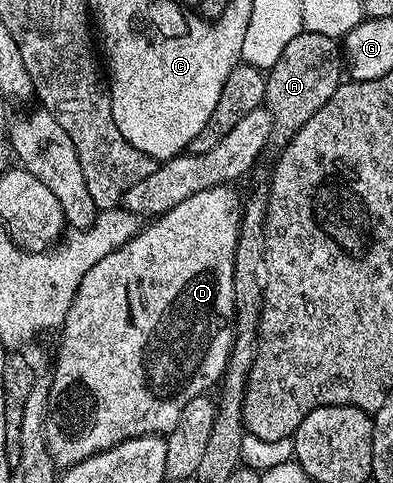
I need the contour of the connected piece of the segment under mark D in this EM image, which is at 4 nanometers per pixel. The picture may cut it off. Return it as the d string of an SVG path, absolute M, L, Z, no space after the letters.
M231 184L215 185L206 191L198 191L198 195L190 195L190 199L182 199L178 207L159 214L155 219L143 226L118 251L110 251L106 259L94 263L90 271L82 279L78 291L74 295L74 303L66 315L62 328L59 330L60 351L56 363L56 374L50 380L48 390L48 413L44 417L44 437L57 467L67 467L82 463L90 455L102 452L103 449L114 447L131 437L142 435L167 435L178 423L182 415L182 407L190 403L190 399L201 396L208 388L215 386L224 376L224 368L232 350L236 308L234 307L234 255L238 247L240 234L240 214L242 197L232 190Z

